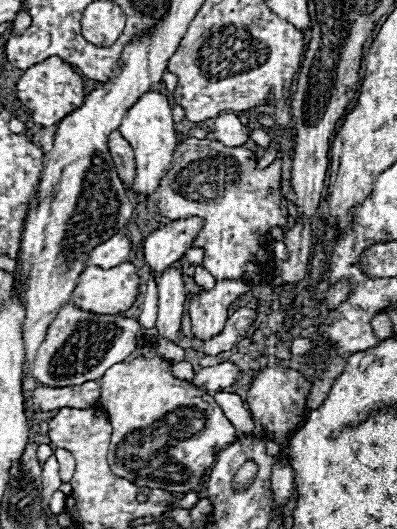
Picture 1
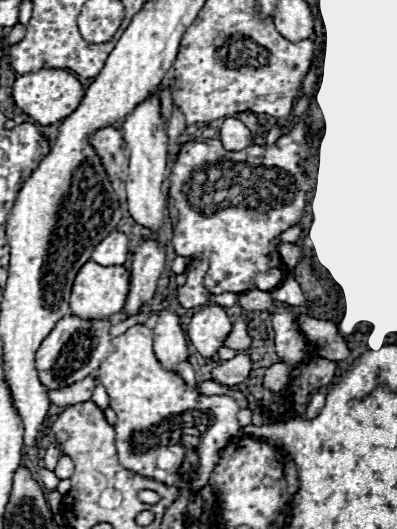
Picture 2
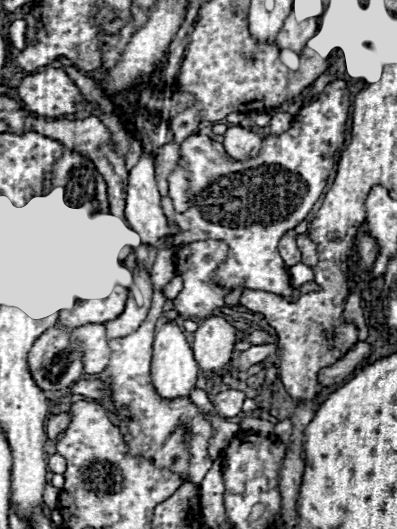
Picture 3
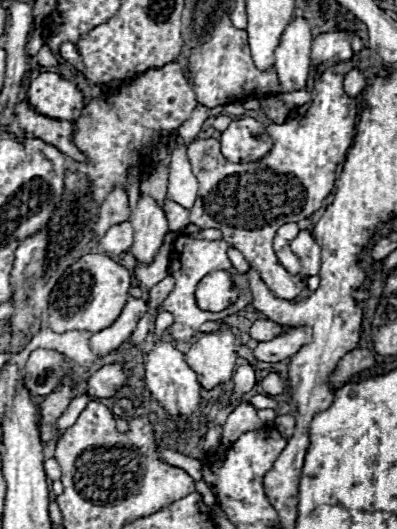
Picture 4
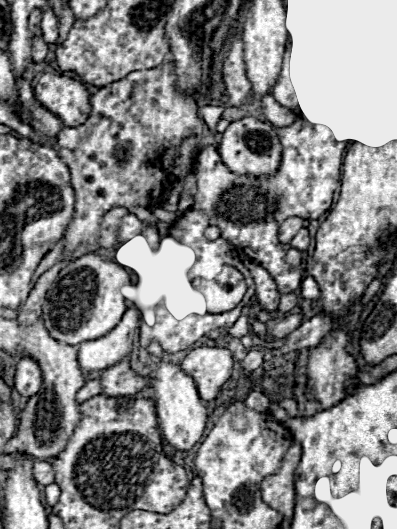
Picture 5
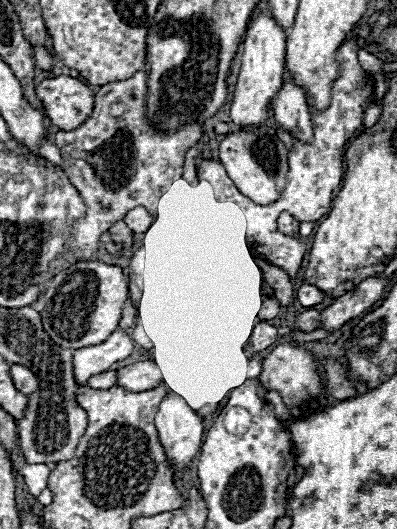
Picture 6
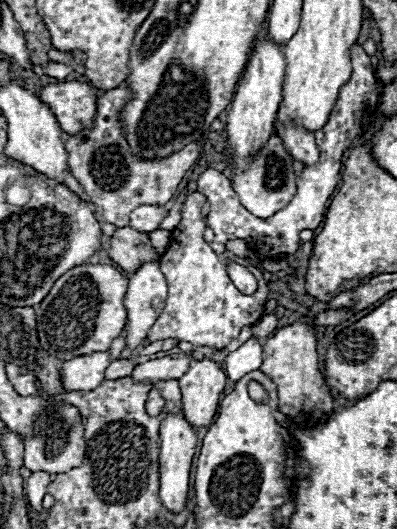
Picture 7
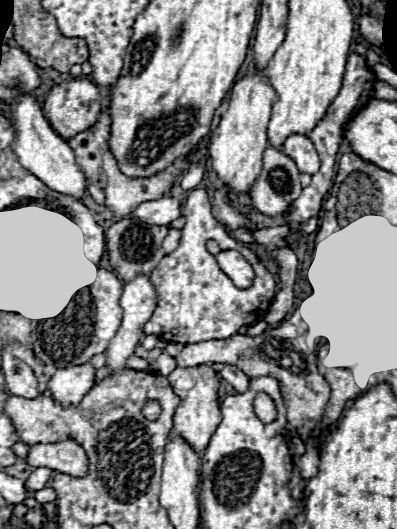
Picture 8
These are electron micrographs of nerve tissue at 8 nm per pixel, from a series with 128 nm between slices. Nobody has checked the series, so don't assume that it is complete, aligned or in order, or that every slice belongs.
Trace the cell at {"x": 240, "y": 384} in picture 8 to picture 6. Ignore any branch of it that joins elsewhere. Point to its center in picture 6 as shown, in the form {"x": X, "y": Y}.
{"x": 252, "y": 370}

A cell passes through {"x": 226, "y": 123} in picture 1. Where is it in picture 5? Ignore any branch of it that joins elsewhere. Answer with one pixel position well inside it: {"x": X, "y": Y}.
{"x": 250, "y": 147}

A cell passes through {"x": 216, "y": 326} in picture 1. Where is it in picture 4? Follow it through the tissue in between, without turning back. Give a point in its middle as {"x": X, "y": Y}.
{"x": 213, "y": 357}

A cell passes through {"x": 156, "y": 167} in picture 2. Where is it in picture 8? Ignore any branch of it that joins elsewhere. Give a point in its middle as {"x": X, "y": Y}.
{"x": 139, "y": 301}

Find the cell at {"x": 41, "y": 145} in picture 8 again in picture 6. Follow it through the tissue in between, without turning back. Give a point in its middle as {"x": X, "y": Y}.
{"x": 27, "y": 125}

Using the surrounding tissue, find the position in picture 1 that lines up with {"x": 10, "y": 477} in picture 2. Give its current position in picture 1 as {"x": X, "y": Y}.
{"x": 11, "y": 478}

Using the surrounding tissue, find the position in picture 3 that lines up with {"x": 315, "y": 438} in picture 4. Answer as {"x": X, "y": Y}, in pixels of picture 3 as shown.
{"x": 314, "y": 436}

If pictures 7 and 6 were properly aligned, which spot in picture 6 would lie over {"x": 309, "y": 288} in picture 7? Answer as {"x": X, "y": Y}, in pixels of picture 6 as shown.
{"x": 313, "y": 286}

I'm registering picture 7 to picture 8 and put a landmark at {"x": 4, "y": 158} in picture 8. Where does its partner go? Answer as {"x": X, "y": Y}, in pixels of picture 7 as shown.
{"x": 7, "y": 159}

